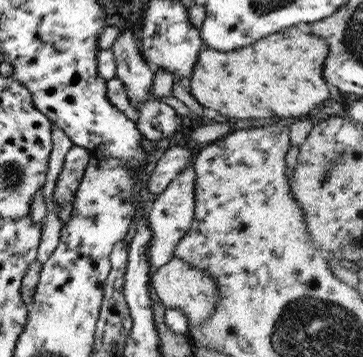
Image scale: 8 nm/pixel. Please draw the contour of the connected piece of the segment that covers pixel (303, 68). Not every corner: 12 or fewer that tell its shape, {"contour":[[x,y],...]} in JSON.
{"contour":[[289,27],[234,52],[202,46],[186,88],[230,118],[328,100],[326,43]]}

